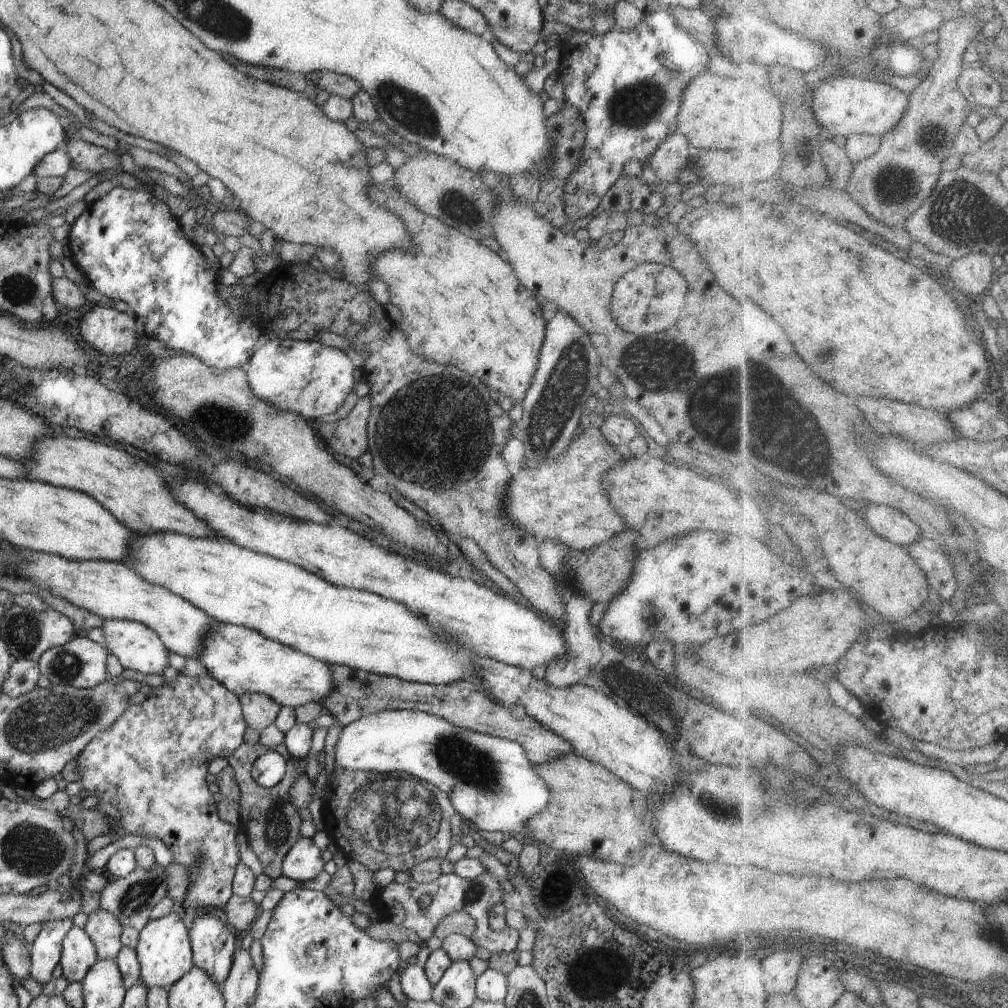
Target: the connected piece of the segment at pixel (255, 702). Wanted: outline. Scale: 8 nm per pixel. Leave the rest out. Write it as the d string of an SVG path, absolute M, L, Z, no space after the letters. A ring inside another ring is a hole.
M244 693L239 701L246 726L254 730L261 731L270 726L282 710L280 704L264 694Z

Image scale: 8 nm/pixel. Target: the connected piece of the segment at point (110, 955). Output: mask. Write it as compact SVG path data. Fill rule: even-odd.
M100 907L94 910L88 915L84 930L97 948L98 960L115 960L122 947L123 926L112 912Z

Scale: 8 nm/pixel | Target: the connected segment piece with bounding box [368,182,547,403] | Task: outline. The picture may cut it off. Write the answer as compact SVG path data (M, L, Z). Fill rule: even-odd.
M386 182L386 186L372 186L368 190L370 198L388 208L388 212L402 218L406 230L412 232L410 236L416 242L412 242L412 246L416 246L416 250L384 250L384 254L372 262L372 274L376 274L376 278L388 286L390 303L401 312L397 326L406 336L410 350L430 361L453 366L468 376L478 378L490 390L498 390L514 402L522 403L540 362L547 324L535 294L520 284L512 266L503 256L496 254L484 243L462 234L460 230L454 230L437 218L424 214L424 211L408 202L393 183Z

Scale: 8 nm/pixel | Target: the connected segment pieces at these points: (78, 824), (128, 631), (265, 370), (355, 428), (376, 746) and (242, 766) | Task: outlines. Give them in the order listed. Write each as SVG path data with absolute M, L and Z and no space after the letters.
M69 805L62 812L58 812L63 818L67 816L74 823L74 828L78 828L82 831L82 835L86 840L92 840L96 836L106 834L108 826L110 826L110 820L100 814L96 807L94 808L82 808L79 805Z
M104 619L102 626L105 640L101 644L108 652L112 652L120 664L128 670L136 670L143 674L162 674L164 668L170 665L170 651L162 644L162 640L154 630L144 624L122 619Z
M270 338L252 354L246 370L248 386L260 400L278 410L314 420L336 412L356 384L356 366L340 349L318 341Z
M370 395L360 397L347 416L333 423L315 424L315 432L335 457L344 454L360 458L368 448L367 424L371 408Z
M388 710L363 716L343 727L331 759L332 765L351 773L352 770L376 773L398 772L405 776L416 777L437 786L448 795L455 812L462 819L470 820L480 830L488 832L506 832L522 834L528 818L540 814L550 804L550 788L534 772L532 764L526 756L526 750L508 739L477 733L460 728L447 720L410 710Z
M242 743L228 758L229 765L234 770L234 776L238 783L241 795L238 801L239 809L239 828L248 836L248 840L252 843L252 848L256 856L261 862L263 869L262 874L266 874L273 881L282 875L281 866L286 853L298 840L300 840L300 824L302 818L298 814L298 809L288 798L288 792L292 788L292 784L296 782L296 778L300 774L305 774L307 760L298 760L298 758L290 758L290 752L286 750L284 743L275 746L272 750L277 752L286 760L286 776L270 788L266 788L257 784L252 778L251 770L254 761L260 758L262 754L266 754L270 749L262 746L260 743Z

